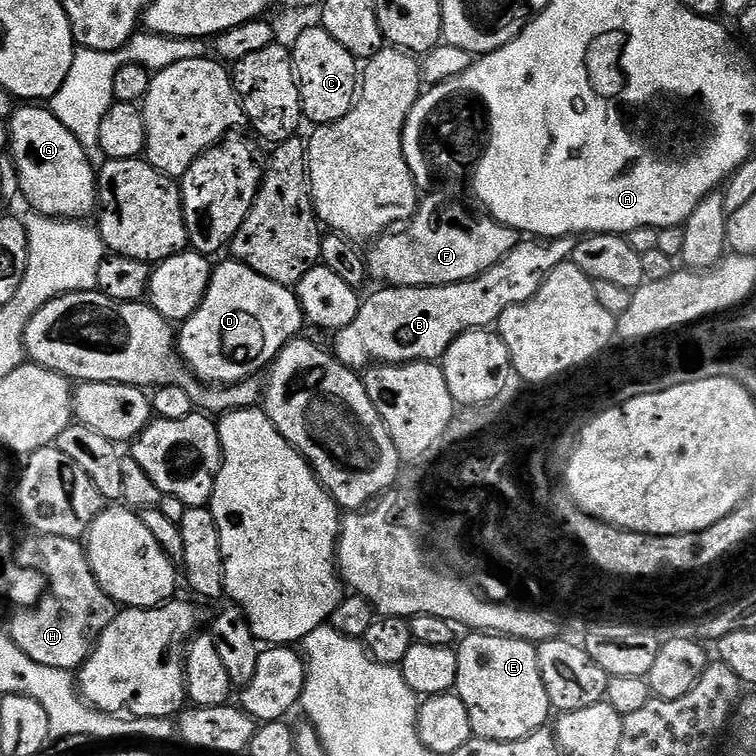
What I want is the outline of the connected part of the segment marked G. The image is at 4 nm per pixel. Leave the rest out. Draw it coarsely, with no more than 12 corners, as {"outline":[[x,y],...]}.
{"outline":[[44,106],[8,121],[20,196],[44,216],[93,215],[97,169]]}

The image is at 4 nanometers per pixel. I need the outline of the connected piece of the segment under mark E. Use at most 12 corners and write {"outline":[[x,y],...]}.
{"outline":[[473,631],[455,695],[477,740],[514,742],[553,711],[536,644]]}

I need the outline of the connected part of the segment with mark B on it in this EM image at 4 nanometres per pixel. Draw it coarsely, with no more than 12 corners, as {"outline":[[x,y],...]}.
{"outline":[[524,238],[461,284],[381,287],[335,333],[353,370],[436,362],[571,261]]}

